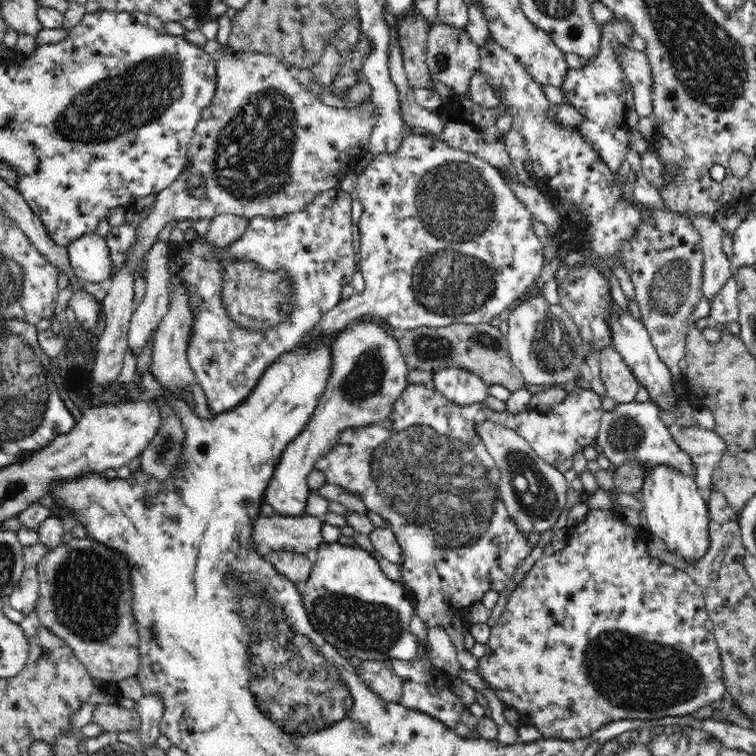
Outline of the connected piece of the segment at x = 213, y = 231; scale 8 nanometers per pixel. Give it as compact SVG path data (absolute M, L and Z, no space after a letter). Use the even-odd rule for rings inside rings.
M222 214L211 220L210 228L207 230L207 237L202 241L210 243L214 251L223 249L232 241L240 238L240 235L246 230L249 220L244 217Z

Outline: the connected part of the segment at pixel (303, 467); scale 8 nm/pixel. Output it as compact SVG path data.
M356 319L348 324L332 342L332 372L326 388L316 405L311 422L283 450L274 474L265 490L265 500L274 507L276 514L302 516L306 499L311 492L308 474L318 458L336 446L342 432L350 428L382 423L392 415L394 402L400 398L409 382L410 368L404 360L399 342L386 333L378 323Z

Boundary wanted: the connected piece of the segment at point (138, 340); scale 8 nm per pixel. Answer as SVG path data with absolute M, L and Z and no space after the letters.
M155 240L152 248L147 252L143 263L146 271L146 291L140 304L137 304L136 310L132 313L129 331L127 334L127 343L129 349L136 355L146 348L146 342L152 338L152 332L157 330L162 322L162 318L169 308L169 288L170 288L170 271L168 270L170 256L168 256L168 247L166 241Z

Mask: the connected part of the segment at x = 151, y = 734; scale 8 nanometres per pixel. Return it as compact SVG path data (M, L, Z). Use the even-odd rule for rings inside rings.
M158 694L145 695L135 704L135 708L140 717L140 730L123 732L115 739L136 747L145 755L147 748L156 745L156 740L161 735L160 720L164 714L164 701Z

